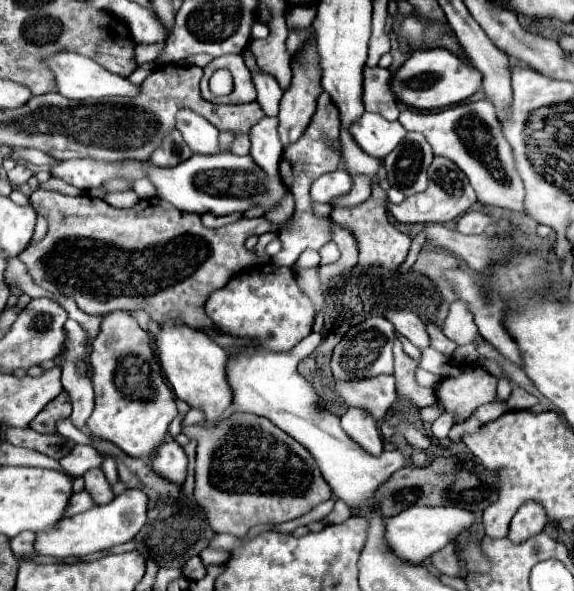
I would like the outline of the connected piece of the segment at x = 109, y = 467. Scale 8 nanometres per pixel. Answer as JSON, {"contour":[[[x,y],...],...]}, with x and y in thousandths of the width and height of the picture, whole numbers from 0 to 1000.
{"contour":[[[183,772],[183,782],[179,782],[176,792],[179,792],[179,799],[183,799],[190,819],[200,819],[200,816],[207,812],[207,805],[204,805],[204,792],[200,792],[200,778],[197,778],[197,775]]]}

